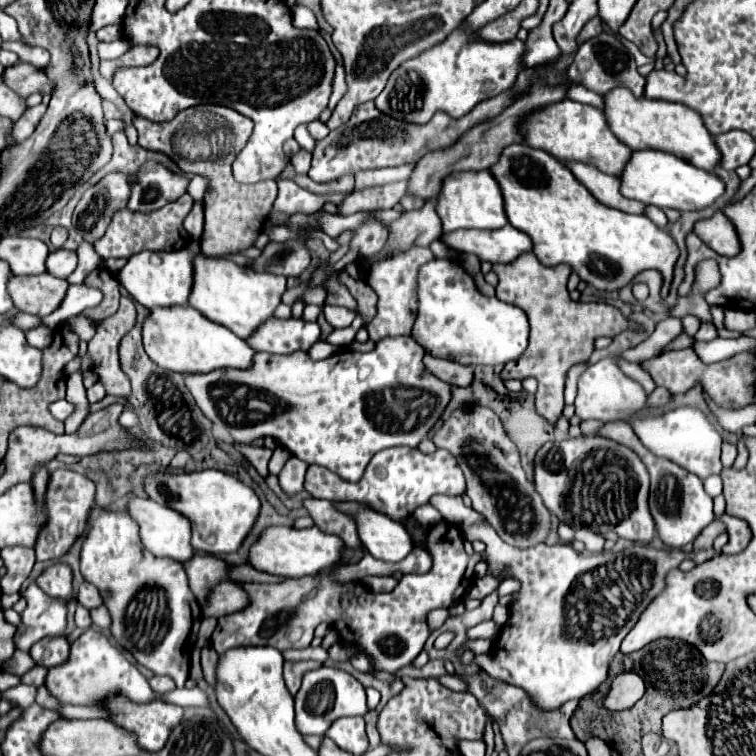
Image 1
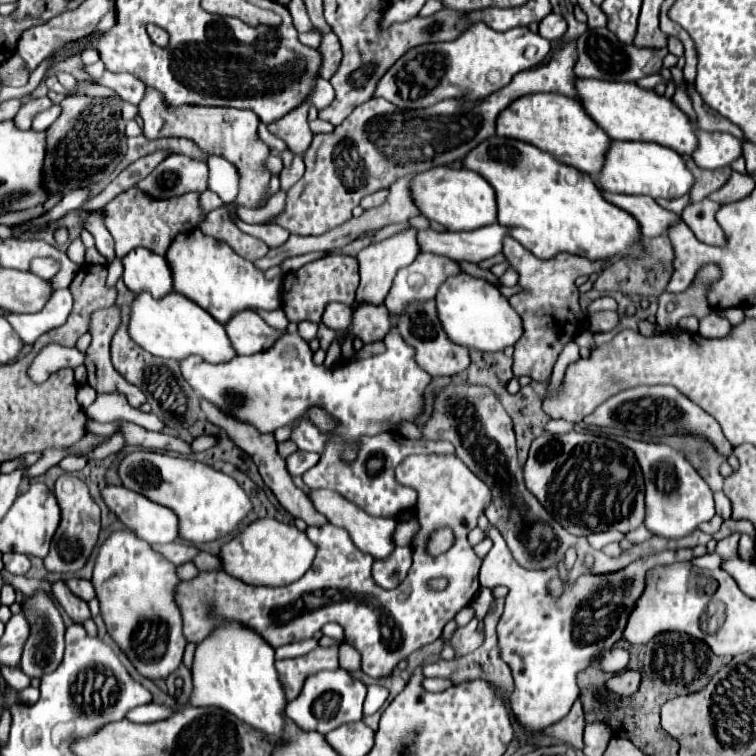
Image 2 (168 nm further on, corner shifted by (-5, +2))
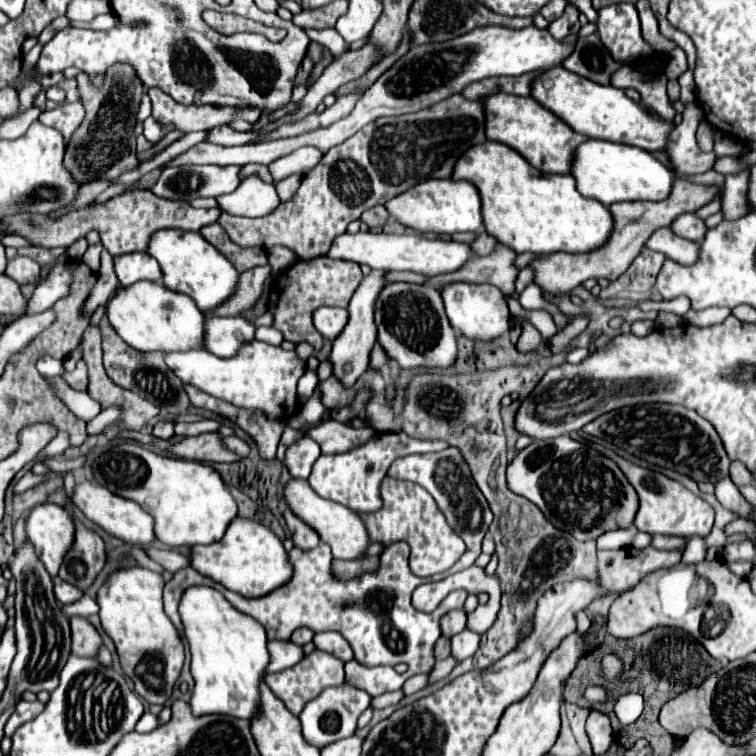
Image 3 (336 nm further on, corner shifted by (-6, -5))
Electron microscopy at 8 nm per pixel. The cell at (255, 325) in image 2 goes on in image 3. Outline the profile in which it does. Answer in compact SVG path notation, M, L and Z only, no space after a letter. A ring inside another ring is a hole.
M207 317L203 339L205 349L217 357L229 357L237 353L241 343L249 343L255 337L255 327L241 317Z

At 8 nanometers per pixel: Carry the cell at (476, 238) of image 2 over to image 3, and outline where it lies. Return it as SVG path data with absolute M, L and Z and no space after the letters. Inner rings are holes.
M343 233L337 235L329 253L331 259L353 261L367 265L369 269L379 271L413 271L425 277L435 277L443 273L457 271L467 259L473 257L473 251L465 243L443 241L443 239L425 239L423 235L389 235L389 233Z

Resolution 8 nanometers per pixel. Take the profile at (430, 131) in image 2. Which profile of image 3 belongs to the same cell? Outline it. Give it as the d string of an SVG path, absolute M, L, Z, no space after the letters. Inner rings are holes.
M451 95L411 115L381 117L341 145L331 147L323 159L303 175L297 193L289 201L279 203L269 215L247 219L221 213L217 223L227 231L229 239L241 247L269 249L283 245L301 259L325 255L333 239L341 235L351 221L359 219L363 211L387 203L425 179L449 179L457 155L479 143L485 143L483 103Z

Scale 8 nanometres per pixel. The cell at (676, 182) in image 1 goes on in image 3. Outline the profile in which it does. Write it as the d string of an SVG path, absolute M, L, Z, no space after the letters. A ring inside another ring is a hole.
M587 139L573 151L571 177L577 183L577 191L589 199L597 199L605 207L619 201L663 201L673 185L673 173L651 153L639 147Z

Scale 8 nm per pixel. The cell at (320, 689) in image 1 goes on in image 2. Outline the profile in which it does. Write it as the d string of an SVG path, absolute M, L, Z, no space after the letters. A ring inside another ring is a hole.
M342 668L322 670L322 672L312 674L306 680L306 684L296 700L288 702L286 716L304 732L316 730L320 734L328 734L330 730L338 728L340 724L362 720L364 698L366 698L366 684L352 678L352 674L348 670L342 670Z

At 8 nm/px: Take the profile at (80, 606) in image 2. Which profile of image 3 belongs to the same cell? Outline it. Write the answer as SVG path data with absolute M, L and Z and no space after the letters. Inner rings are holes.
M71 617L71 633L73 633L73 655L97 657L103 641L91 623L87 623L83 617Z

